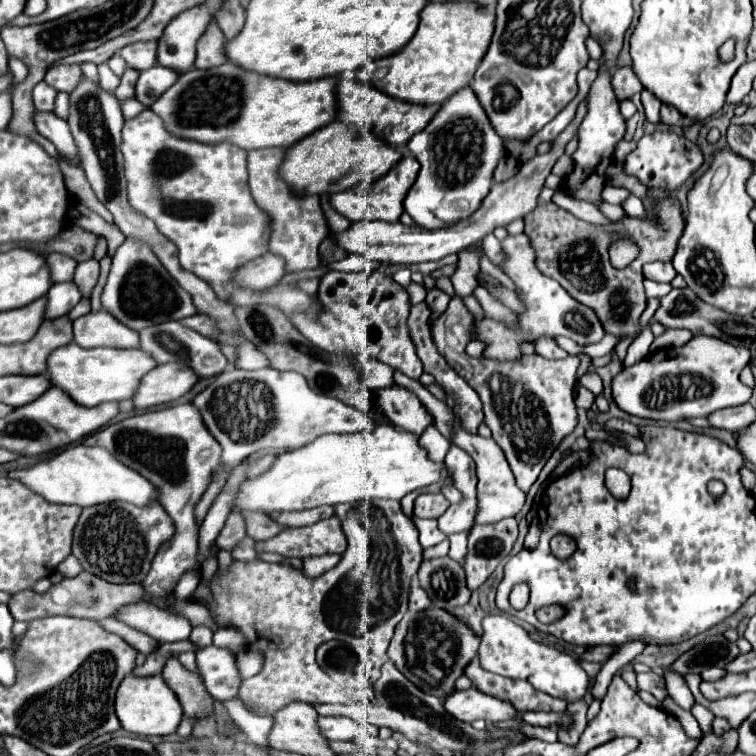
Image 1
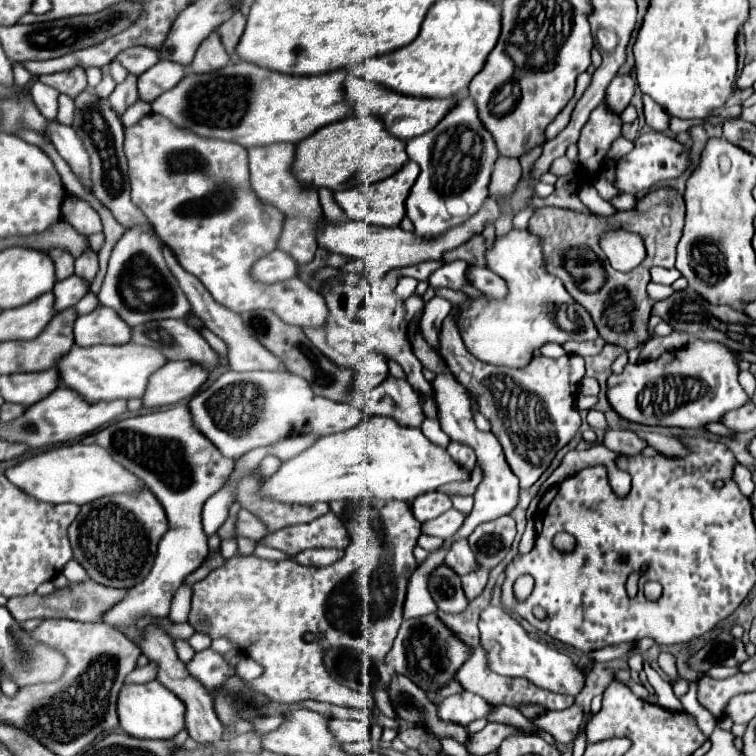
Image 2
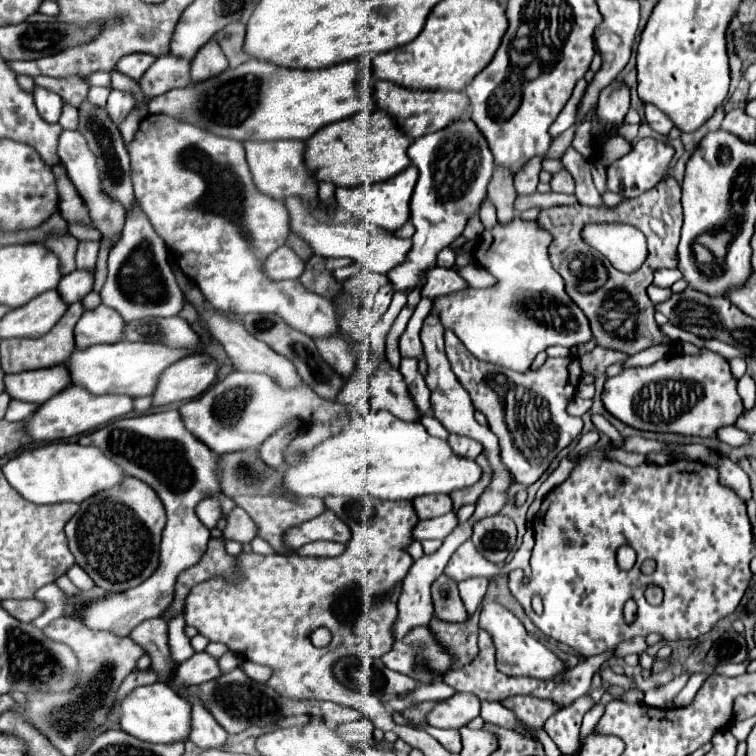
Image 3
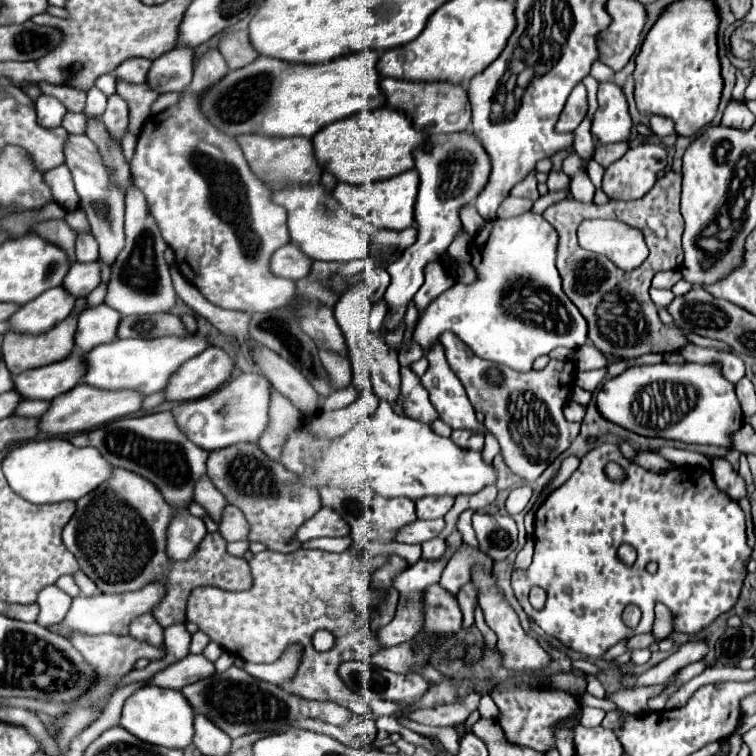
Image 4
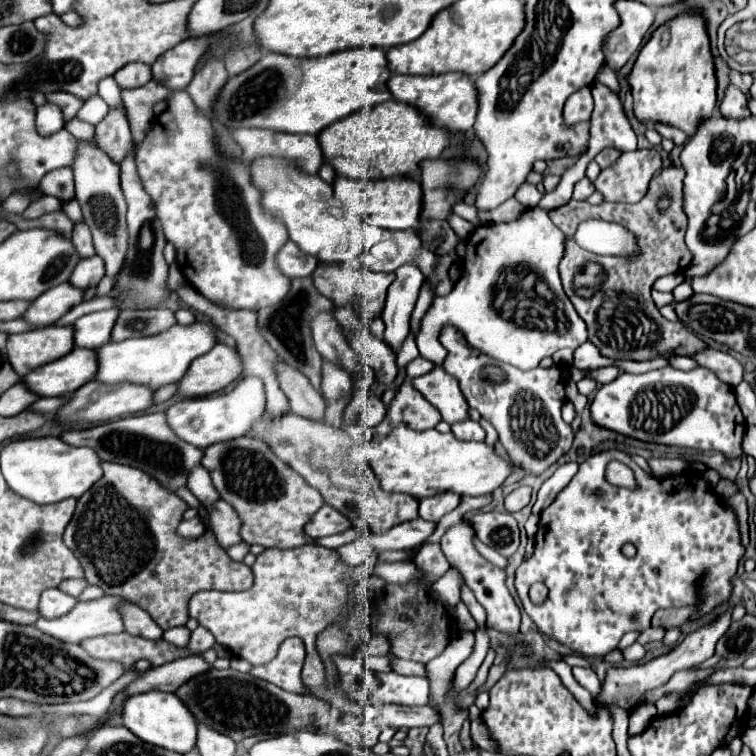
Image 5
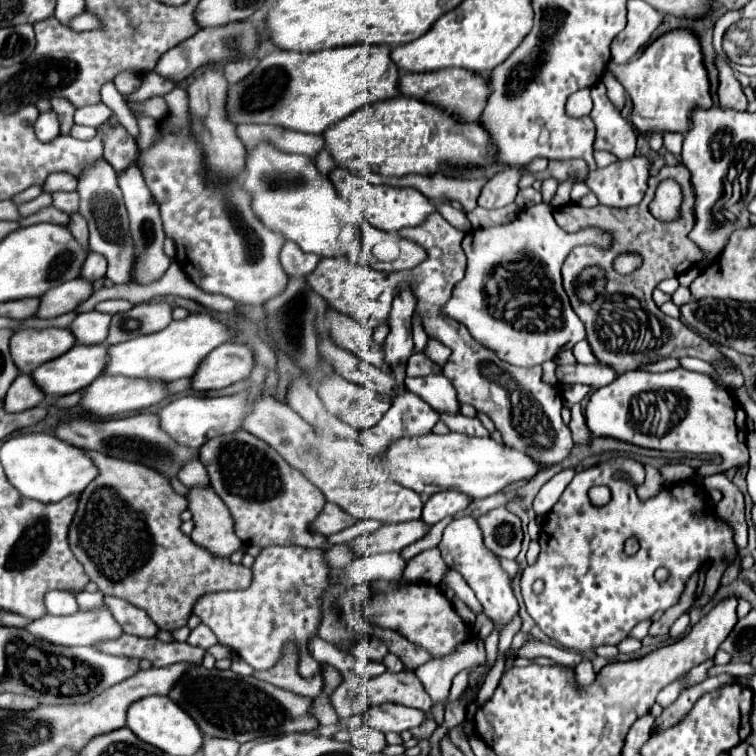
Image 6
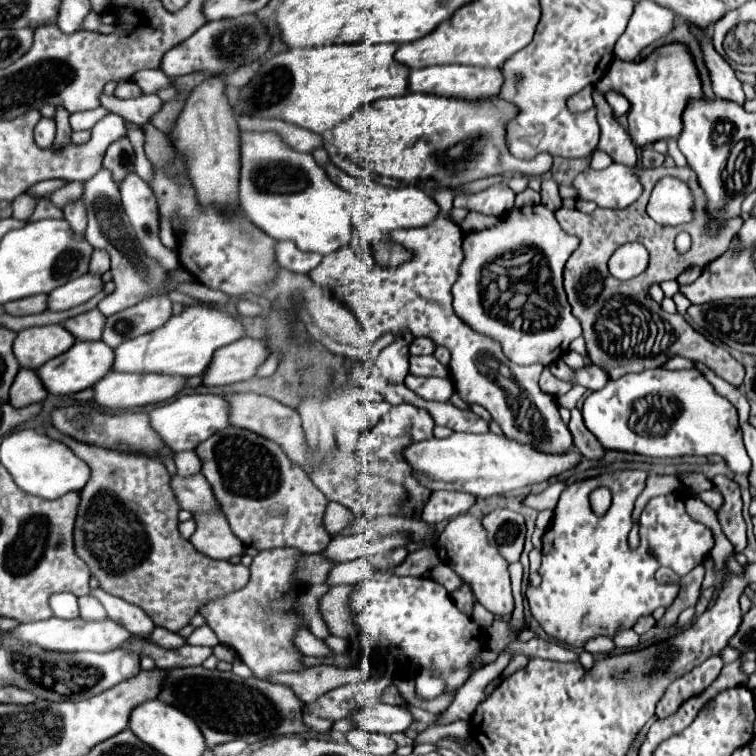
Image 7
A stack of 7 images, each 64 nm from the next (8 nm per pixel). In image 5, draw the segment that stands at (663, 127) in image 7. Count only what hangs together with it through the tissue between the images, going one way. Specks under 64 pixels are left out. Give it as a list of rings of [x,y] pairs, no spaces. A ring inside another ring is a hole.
[[[684,12],[658,26],[642,46],[628,76],[638,120],[656,120],[694,136],[702,120],[716,110],[716,70],[710,50],[708,24],[702,12]]]

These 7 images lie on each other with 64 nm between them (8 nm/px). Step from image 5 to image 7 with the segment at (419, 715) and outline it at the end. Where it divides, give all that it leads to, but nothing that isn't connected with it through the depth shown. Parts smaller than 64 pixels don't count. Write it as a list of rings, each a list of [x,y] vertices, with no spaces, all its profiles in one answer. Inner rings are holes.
[[[372,702],[366,708],[358,710],[354,714],[354,720],[356,720],[356,726],[366,732],[392,734],[392,732],[404,732],[406,728],[410,728],[414,722],[414,716],[406,706]]]

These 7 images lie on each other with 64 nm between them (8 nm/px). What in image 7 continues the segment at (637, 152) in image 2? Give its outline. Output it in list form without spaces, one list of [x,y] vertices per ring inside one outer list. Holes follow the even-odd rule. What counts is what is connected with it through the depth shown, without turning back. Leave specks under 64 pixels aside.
[[[612,164],[604,170],[584,170],[576,176],[578,198],[592,200],[602,208],[626,208],[642,196],[642,184],[636,166]]]

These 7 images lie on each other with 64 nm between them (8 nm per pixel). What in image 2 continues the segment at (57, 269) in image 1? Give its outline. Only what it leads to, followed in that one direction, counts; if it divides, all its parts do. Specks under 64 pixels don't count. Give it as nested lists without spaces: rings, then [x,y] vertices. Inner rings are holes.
[[[54,248],[48,252],[48,256],[52,258],[54,266],[56,266],[56,278],[62,280],[62,278],[68,278],[72,276],[72,268],[74,268],[74,258],[66,252],[66,250],[60,250],[60,248]]]

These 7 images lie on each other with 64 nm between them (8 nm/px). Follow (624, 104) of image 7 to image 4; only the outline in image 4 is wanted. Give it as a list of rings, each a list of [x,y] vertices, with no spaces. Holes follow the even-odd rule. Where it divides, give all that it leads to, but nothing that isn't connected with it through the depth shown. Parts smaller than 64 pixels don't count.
[[[596,60],[594,64],[592,64],[592,72],[590,72],[598,82],[614,82],[612,78],[614,78],[614,72],[608,68],[608,66],[604,66],[600,60]]]

